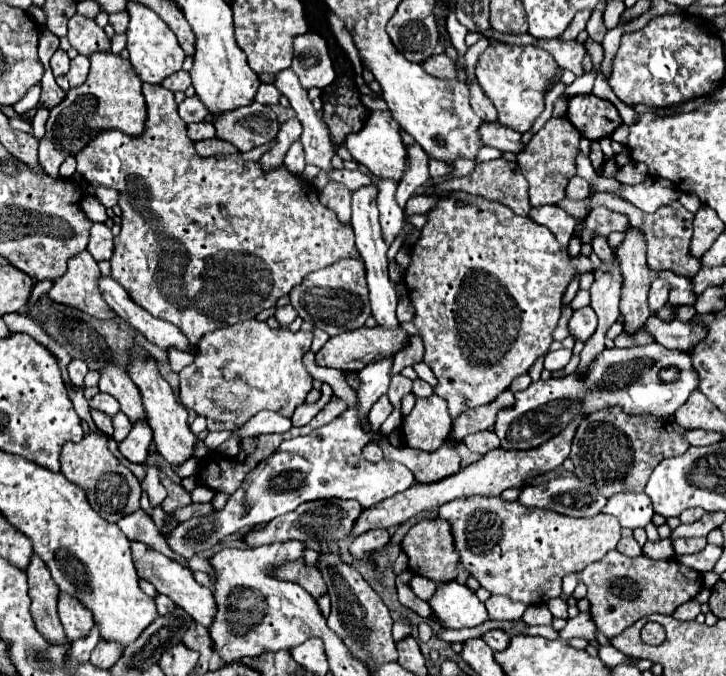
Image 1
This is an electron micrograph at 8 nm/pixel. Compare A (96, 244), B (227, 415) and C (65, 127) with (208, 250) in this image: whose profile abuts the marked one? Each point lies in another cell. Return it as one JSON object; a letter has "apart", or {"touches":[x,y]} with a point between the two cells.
{"A":{"touches":[113,248]},"B":{"touches":[223,327]},"C":{"touches":[122,131]}}

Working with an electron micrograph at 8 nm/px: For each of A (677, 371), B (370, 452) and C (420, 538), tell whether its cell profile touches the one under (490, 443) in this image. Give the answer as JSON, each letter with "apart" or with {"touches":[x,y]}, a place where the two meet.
{"A":{"touches":[498,437]},"B":"apart","C":"apart"}

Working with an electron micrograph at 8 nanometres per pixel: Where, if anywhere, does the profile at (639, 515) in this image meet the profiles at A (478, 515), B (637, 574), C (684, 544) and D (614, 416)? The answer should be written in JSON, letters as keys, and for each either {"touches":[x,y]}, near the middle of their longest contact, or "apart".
{"A":{"touches":[613,517]},"B":"apart","C":"apart","D":{"touches":[625,491]}}

